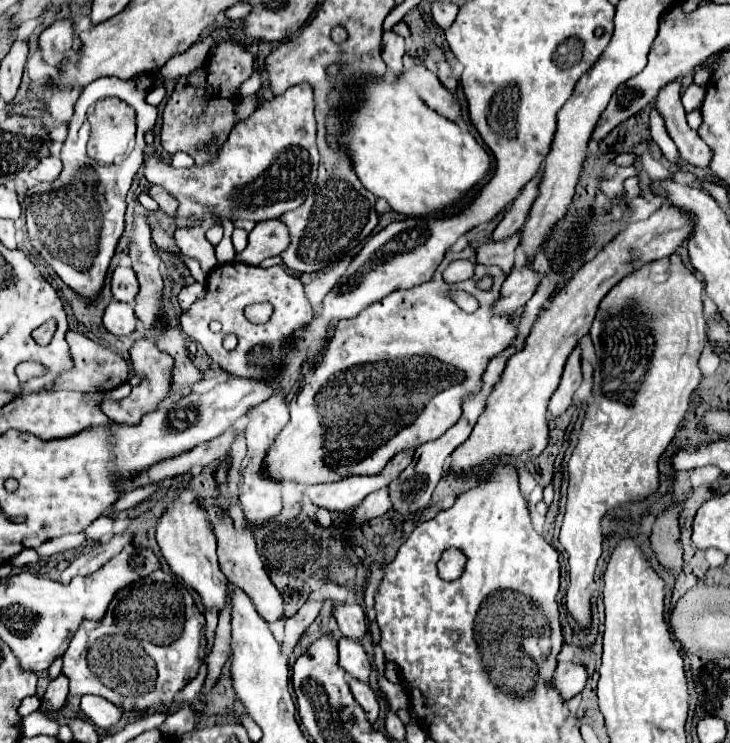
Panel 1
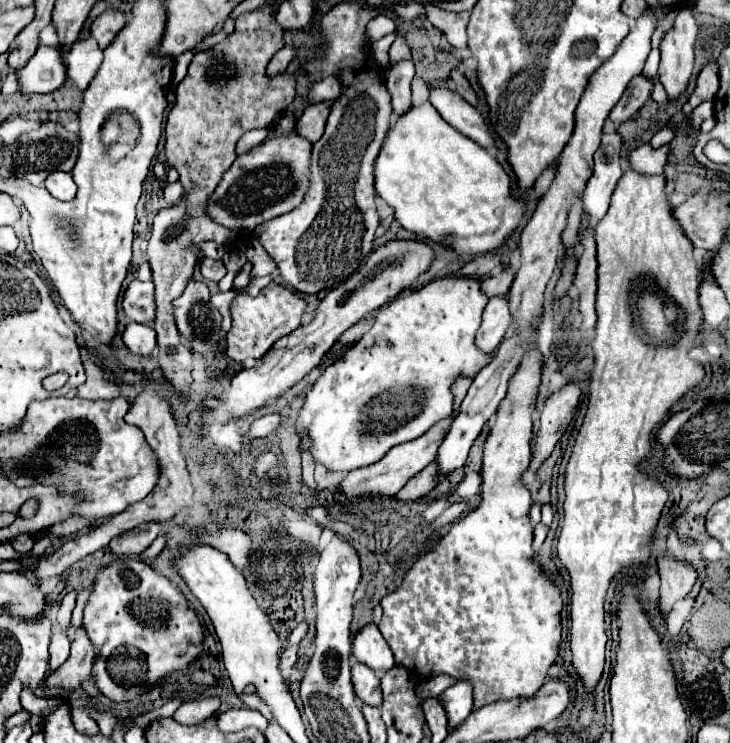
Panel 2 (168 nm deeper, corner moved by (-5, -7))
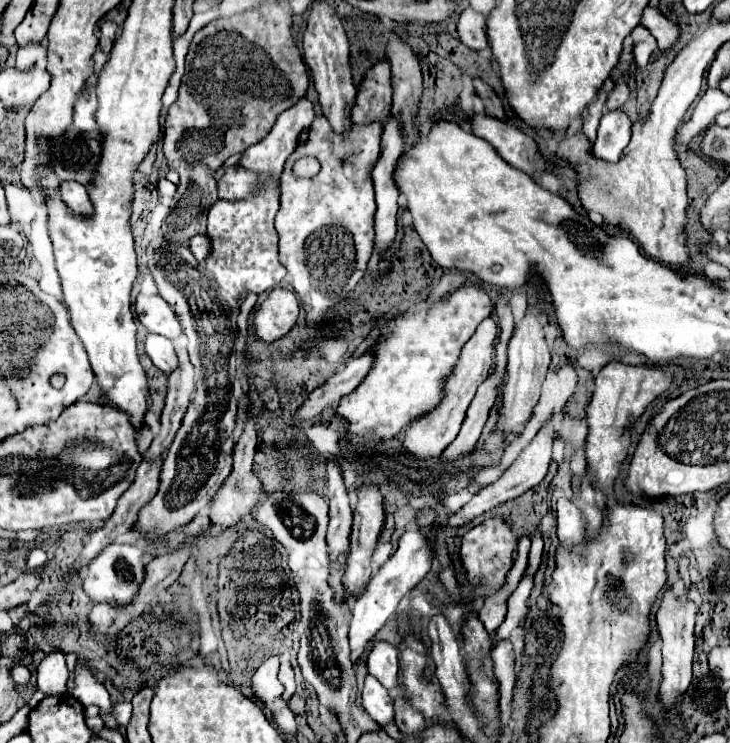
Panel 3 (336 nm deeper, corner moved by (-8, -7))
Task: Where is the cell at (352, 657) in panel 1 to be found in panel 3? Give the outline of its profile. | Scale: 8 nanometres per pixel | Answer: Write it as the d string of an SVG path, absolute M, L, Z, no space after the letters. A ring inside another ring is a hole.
M372 675L366 677L364 681L364 691L362 691L362 707L366 713L378 723L378 725L388 725L394 721L394 703L390 693L380 685Z

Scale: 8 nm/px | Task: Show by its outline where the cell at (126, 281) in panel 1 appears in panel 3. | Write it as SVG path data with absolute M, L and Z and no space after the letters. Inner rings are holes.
M138 295L136 315L138 315L140 323L150 333L158 333L158 335L168 337L168 339L182 337L182 327L178 323L174 311L170 309L170 305L160 295L156 295L156 297Z

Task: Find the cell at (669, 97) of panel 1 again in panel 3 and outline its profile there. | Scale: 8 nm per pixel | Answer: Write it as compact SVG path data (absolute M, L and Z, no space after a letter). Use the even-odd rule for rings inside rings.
M652 7L644 9L642 25L648 27L648 31L656 37L660 51L668 51L678 41L678 35L680 35L678 27L672 21L668 21L666 17L662 17L658 9L652 9Z

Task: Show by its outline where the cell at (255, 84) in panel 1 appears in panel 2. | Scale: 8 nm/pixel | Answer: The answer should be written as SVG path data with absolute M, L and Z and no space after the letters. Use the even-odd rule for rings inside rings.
M283 47L279 53L275 53L275 57L271 59L269 67L267 67L267 75L273 77L273 75L279 75L287 69L287 63L295 57L295 49L293 47Z

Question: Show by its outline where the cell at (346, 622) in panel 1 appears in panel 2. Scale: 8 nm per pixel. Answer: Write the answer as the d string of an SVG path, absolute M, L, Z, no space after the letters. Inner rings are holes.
M373 623L365 625L363 629L359 629L355 633L353 655L357 657L357 661L369 665L377 673L383 673L395 665L395 659L393 659L393 653L389 649L387 641L383 639L377 625L373 625Z

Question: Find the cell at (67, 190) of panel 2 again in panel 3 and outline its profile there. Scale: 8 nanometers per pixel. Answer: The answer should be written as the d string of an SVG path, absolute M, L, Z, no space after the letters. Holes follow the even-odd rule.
M66 181L60 185L60 193L62 193L62 201L76 213L76 215L84 215L88 217L92 211L90 207L90 197L84 185L78 185L74 181Z

